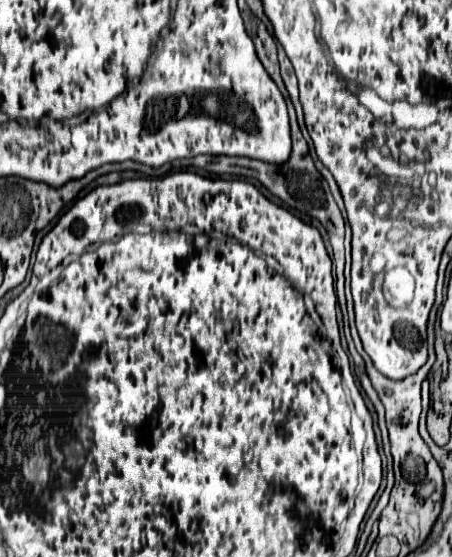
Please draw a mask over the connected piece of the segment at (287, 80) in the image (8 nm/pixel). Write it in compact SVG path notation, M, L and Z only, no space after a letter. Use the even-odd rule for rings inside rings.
M278 50L278 58L280 58L280 68L282 68L282 78L284 78L284 84L286 84L286 90L290 92L290 98L294 102L294 108L296 112L300 114L300 100L298 100L298 84L296 84L296 74L294 74L294 68L292 68L292 62L288 60L286 52L284 50Z

